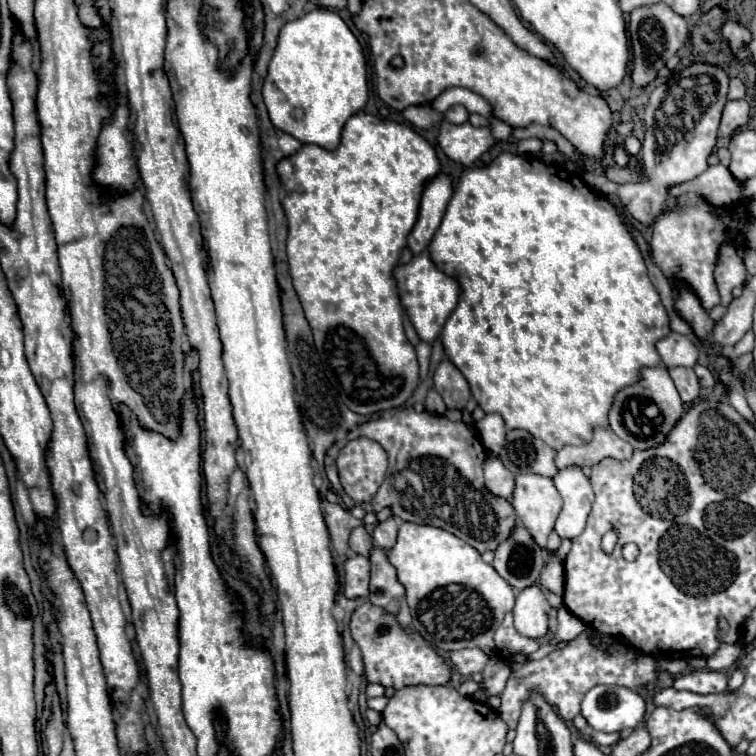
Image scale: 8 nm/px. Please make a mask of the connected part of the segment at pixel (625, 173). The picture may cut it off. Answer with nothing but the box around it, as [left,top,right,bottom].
[602,164,642,184]

